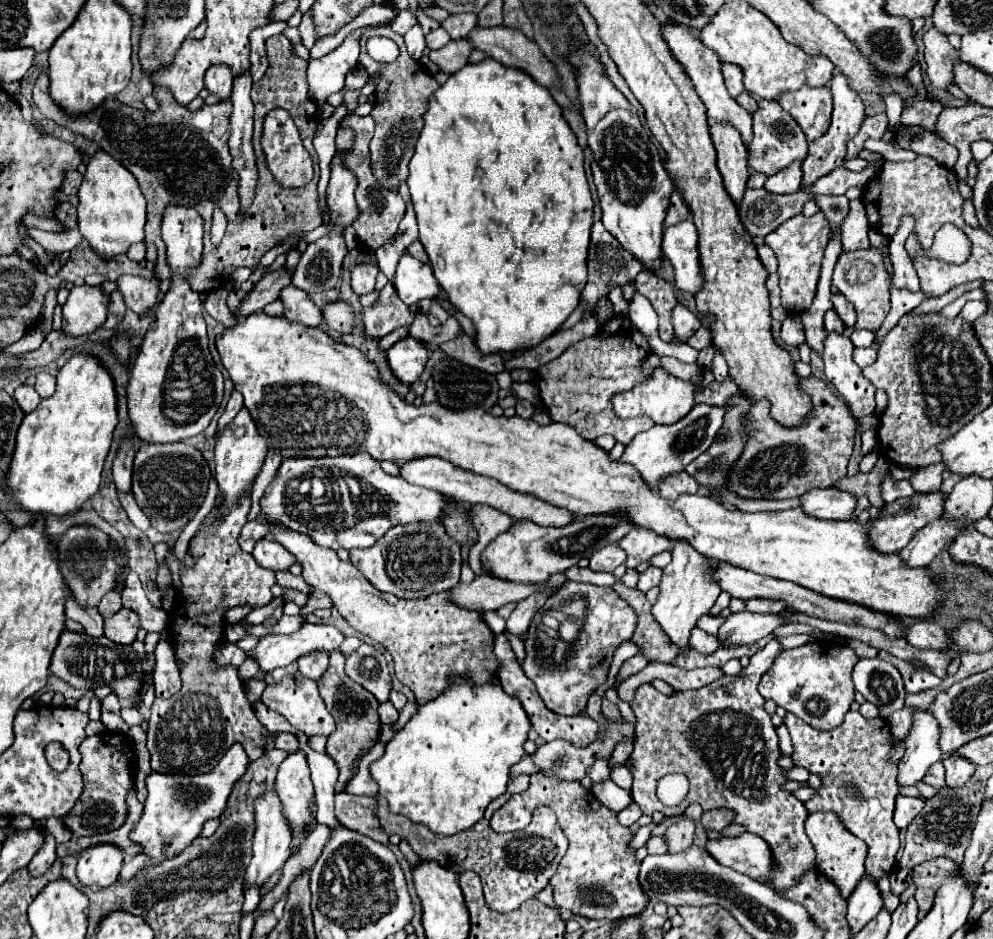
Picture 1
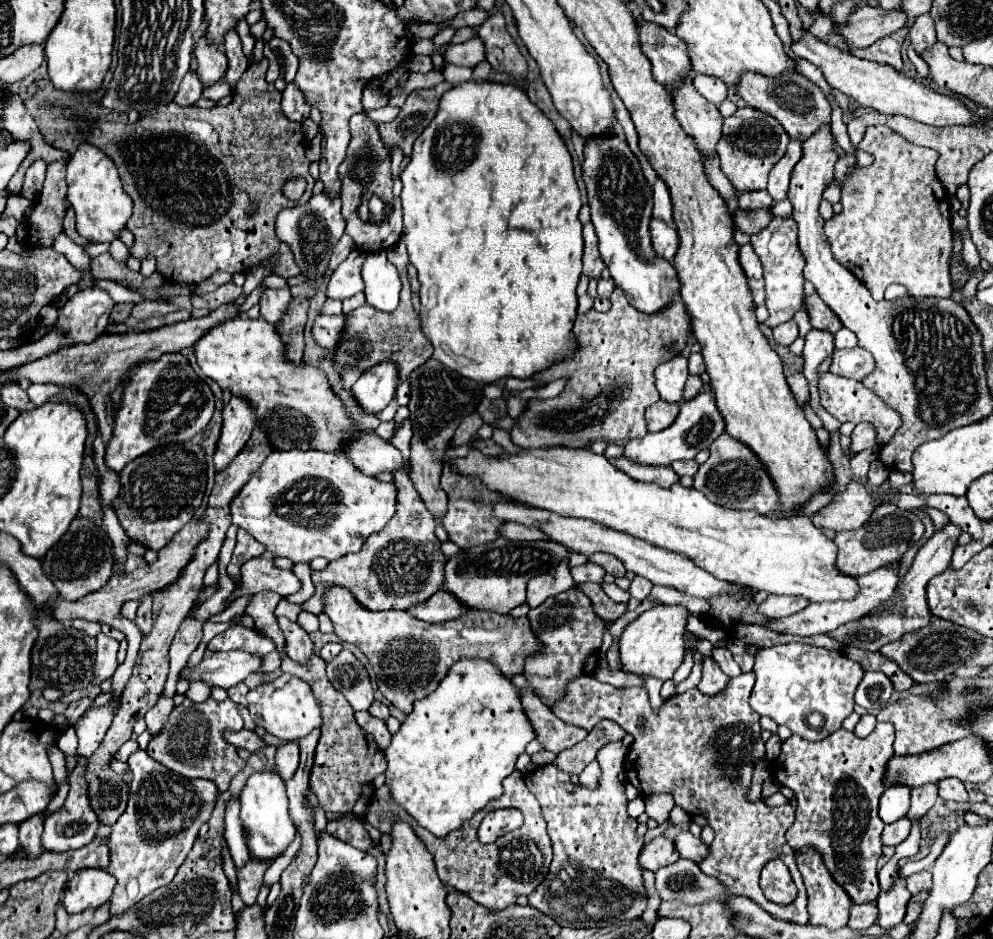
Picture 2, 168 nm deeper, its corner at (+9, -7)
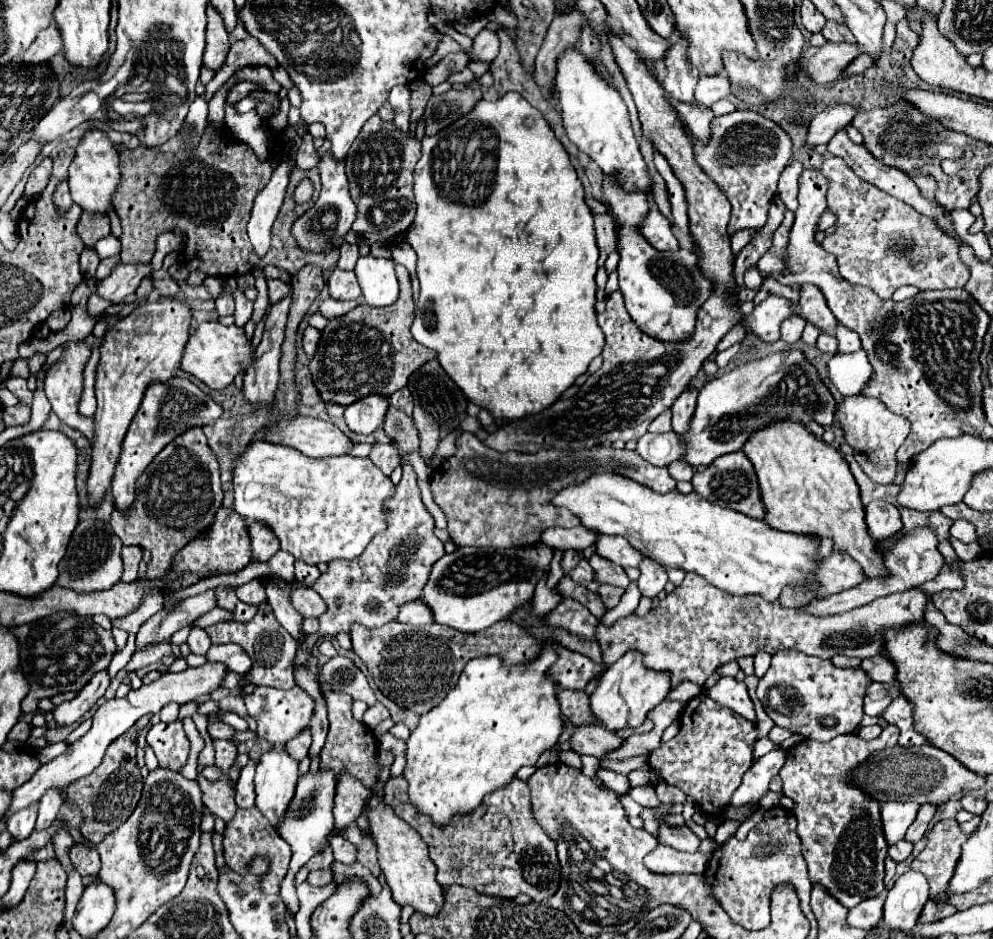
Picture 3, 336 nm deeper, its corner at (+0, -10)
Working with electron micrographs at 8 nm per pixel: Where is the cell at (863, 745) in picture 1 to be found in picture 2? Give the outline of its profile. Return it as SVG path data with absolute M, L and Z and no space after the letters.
M877 722L875 730L867 738L857 738L853 732L839 728L837 732L829 734L821 742L809 742L801 736L793 734L789 740L781 744L781 754L773 768L773 776L781 786L793 790L797 798L797 814L793 826L787 830L785 838L787 844L799 852L801 848L809 846L817 850L823 858L823 864L831 872L833 880L845 888L847 896L855 902L875 902L879 896L879 882L877 882L877 860L881 856L881 832L883 826L877 814L879 798L885 790L881 786L881 776L885 774L885 764L889 756L893 756L893 724Z

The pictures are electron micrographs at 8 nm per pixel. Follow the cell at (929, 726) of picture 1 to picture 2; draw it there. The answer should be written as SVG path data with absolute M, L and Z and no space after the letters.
M885 788L879 802L879 816L885 824L905 818L909 810L909 788Z

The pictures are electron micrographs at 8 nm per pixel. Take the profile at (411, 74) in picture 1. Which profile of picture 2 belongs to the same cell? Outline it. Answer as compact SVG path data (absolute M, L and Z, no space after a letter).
M443 82L435 88L411 92L407 102L401 108L401 114L389 124L379 124L385 146L389 150L393 150L395 146L401 146L405 154L411 154L413 142L423 132L423 128L429 126L429 122L437 114L441 96L451 88L453 88L453 84Z

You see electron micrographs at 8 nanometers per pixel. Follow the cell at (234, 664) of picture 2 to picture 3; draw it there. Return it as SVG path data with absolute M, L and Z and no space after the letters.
M204 663L202 667L188 667L180 673L164 673L158 681L150 683L150 685L142 685L140 689L130 689L130 693L122 699L110 699L106 703L102 703L96 713L92 715L92 727L86 735L82 735L78 741L74 741L72 745L68 745L68 751L64 755L58 755L54 757L52 761L44 763L36 775L26 781L22 787L18 787L14 793L12 793L12 803L8 807L8 811L4 813L4 821L8 821L8 817L14 813L14 811L22 811L22 807L32 807L34 803L38 803L42 799L42 795L48 791L48 789L58 789L62 795L66 795L66 787L70 787L70 783L74 783L76 779L84 777L84 775L90 775L102 761L104 757L104 751L108 749L108 745L120 737L122 733L126 733L142 715L146 713L158 713L166 703L170 701L176 701L176 703L188 703L188 701L194 701L202 695L210 695L212 691L216 691L224 677L228 675L226 667L222 667L222 663Z

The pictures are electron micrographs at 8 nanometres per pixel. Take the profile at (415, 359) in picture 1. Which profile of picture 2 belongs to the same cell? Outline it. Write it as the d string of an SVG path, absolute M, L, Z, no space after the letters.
M379 364L353 384L351 394L355 402L367 414L379 414L395 396L397 388L397 370L391 364Z

